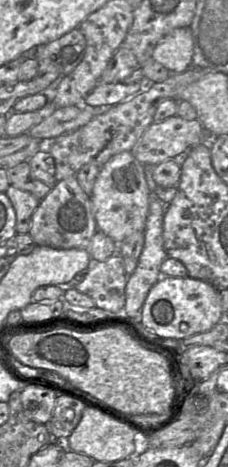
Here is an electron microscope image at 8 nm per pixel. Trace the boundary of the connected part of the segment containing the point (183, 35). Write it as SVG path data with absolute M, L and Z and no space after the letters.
M176 28L155 46L152 60L165 66L171 73L182 73L192 66L193 47L191 28Z

